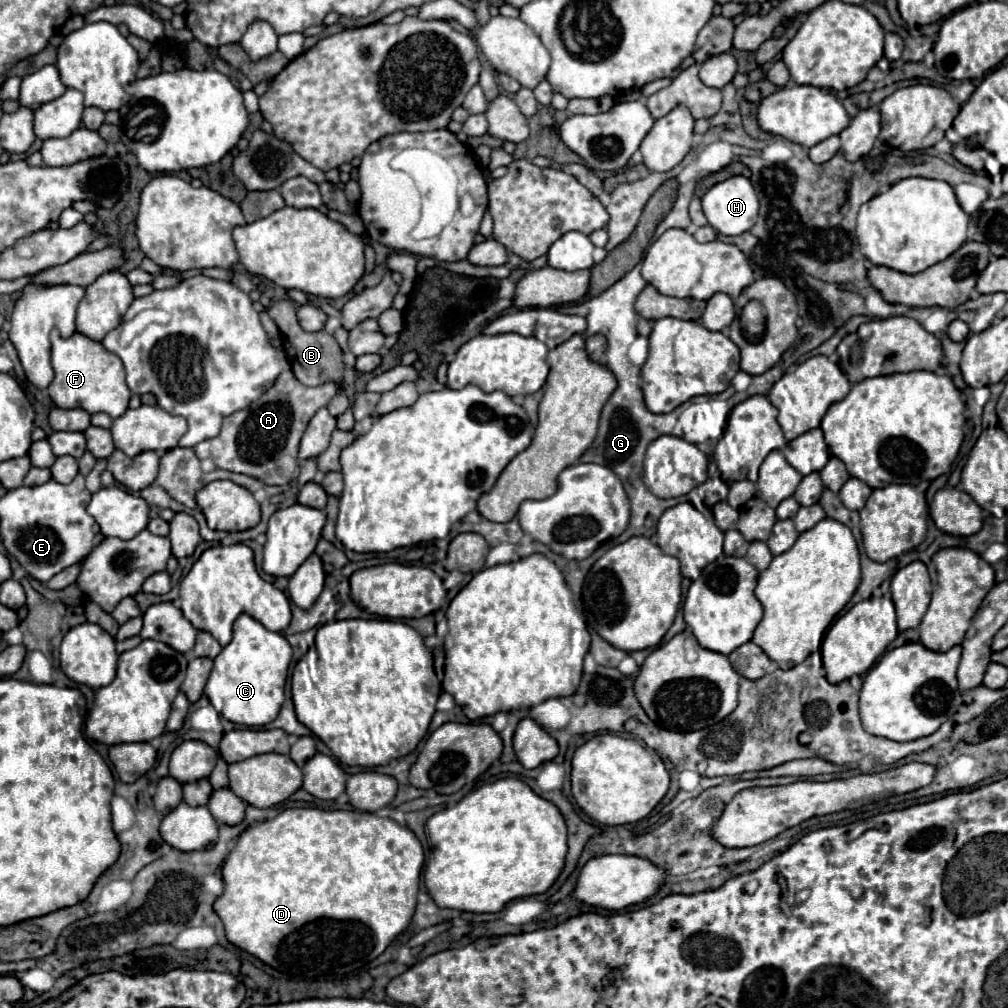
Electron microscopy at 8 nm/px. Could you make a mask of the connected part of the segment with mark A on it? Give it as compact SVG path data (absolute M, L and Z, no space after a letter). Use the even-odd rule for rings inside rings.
M287 370L279 376L273 388L269 388L259 400L247 406L245 414L243 410L239 410L227 416L221 434L211 440L199 442L199 446L195 446L195 454L201 460L211 458L217 468L239 472L265 484L289 484L299 476L297 450L309 420L339 392L341 388L333 382L317 388L303 386L299 384L299 380L295 380L293 372Z

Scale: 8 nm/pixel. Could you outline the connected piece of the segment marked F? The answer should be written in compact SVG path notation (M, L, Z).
M53 332L51 344L51 364L55 370L55 378L49 384L47 392L57 408L83 408L89 414L105 412L111 418L119 418L127 410L131 392L125 384L123 362L115 354L107 352L101 342L95 342L79 332L75 332L67 340Z

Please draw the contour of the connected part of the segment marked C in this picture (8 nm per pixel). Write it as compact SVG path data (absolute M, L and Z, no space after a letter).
M241 614L233 624L233 640L215 658L205 696L225 720L241 726L265 726L277 718L284 702L289 664L291 646L285 636L263 628L255 618Z

